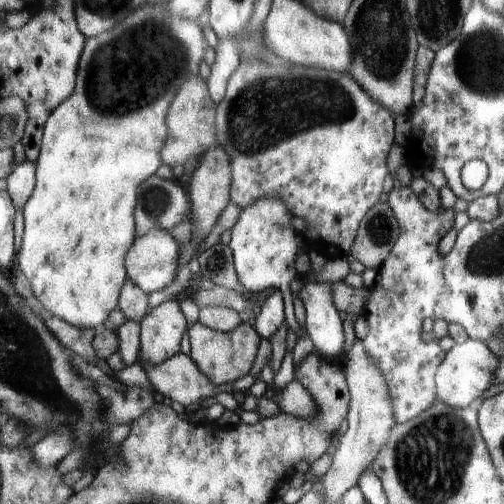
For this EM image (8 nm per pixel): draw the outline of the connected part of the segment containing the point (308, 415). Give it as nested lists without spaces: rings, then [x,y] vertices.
[[[291,380],[283,390],[274,391],[274,400],[282,412],[306,418],[306,420],[312,420],[318,412],[310,392],[296,380]]]

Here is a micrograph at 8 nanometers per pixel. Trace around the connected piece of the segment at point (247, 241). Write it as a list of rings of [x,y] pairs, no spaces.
[[[258,198],[242,209],[238,220],[232,227],[230,250],[233,252],[233,262],[237,270],[238,282],[248,292],[260,292],[264,288],[278,288],[288,294],[288,284],[294,278],[296,254],[308,250],[305,240],[296,238],[290,228],[290,214],[280,200],[274,198]]]

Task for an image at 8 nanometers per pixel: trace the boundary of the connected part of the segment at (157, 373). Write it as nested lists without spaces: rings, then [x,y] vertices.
[[[138,354],[136,362],[144,368],[153,389],[162,396],[171,398],[181,409],[194,402],[208,400],[216,392],[223,390],[223,387],[216,386],[206,378],[190,355],[176,354],[162,364],[152,366],[148,362],[141,362]]]

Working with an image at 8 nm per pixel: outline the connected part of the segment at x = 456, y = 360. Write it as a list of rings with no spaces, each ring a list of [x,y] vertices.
[[[468,339],[462,344],[455,344],[448,352],[446,351],[445,360],[438,366],[438,398],[454,408],[468,407],[474,400],[482,397],[490,387],[496,387],[498,360],[498,354],[494,354],[481,340]]]

